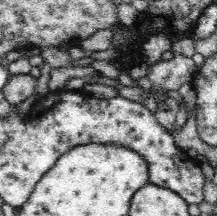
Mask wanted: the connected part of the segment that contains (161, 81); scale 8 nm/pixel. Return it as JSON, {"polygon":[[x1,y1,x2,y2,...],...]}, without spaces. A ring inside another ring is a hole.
{"polygon":[[173,55,169,60,161,60,148,68,146,76,158,90,177,91,181,85,194,79,198,68,192,58]]}

